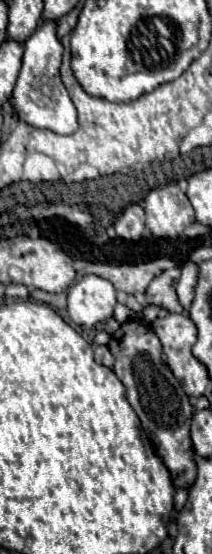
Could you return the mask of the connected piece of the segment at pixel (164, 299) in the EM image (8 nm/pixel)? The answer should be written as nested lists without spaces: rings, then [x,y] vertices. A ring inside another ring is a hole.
[[[179,267],[157,275],[145,293],[147,305],[157,305],[161,309],[167,309],[169,313],[181,313],[183,307],[179,305],[177,293],[175,293],[177,279],[179,279]]]

